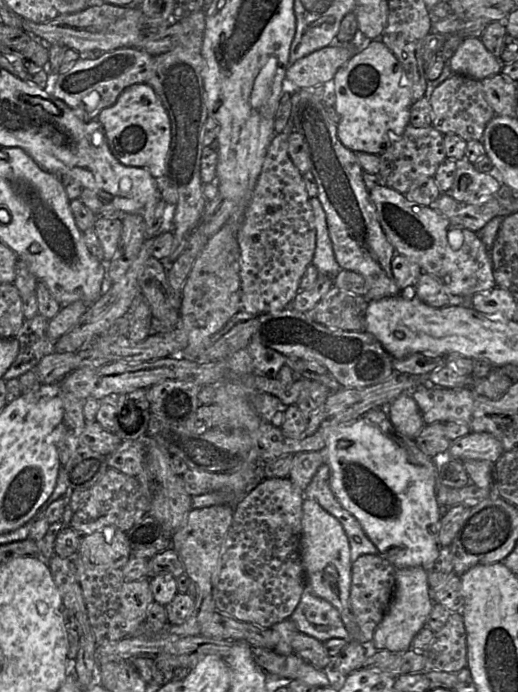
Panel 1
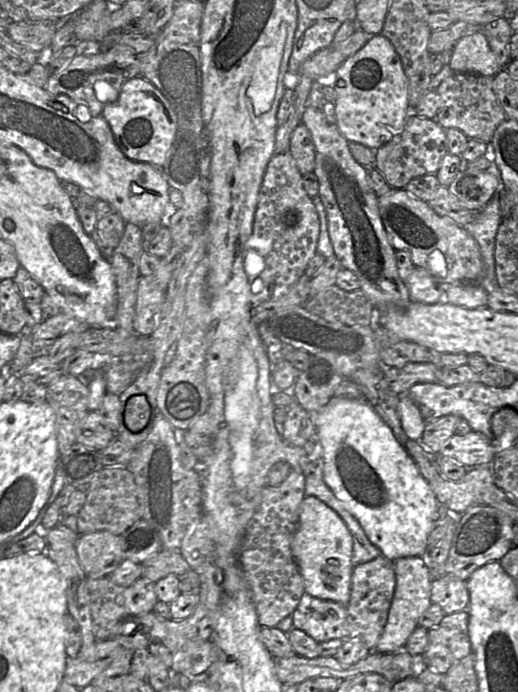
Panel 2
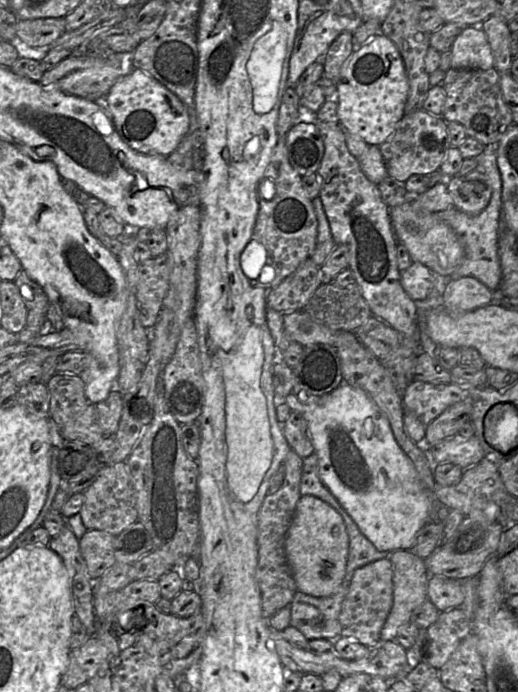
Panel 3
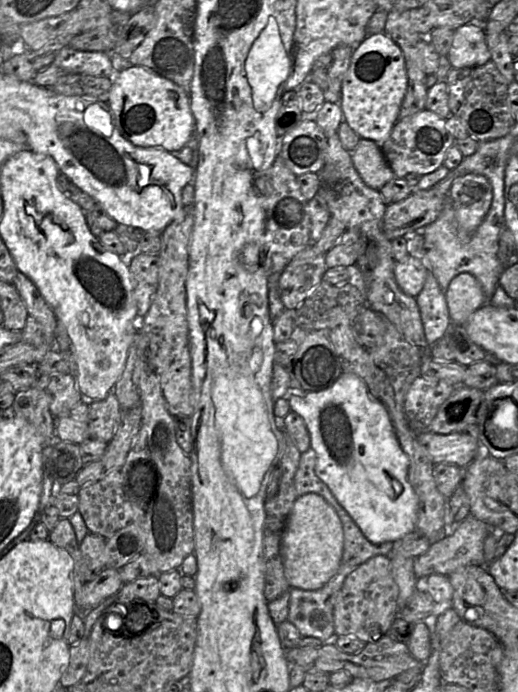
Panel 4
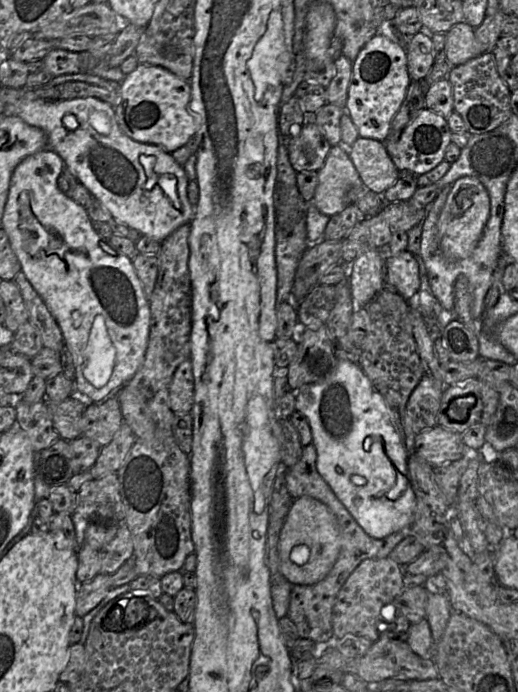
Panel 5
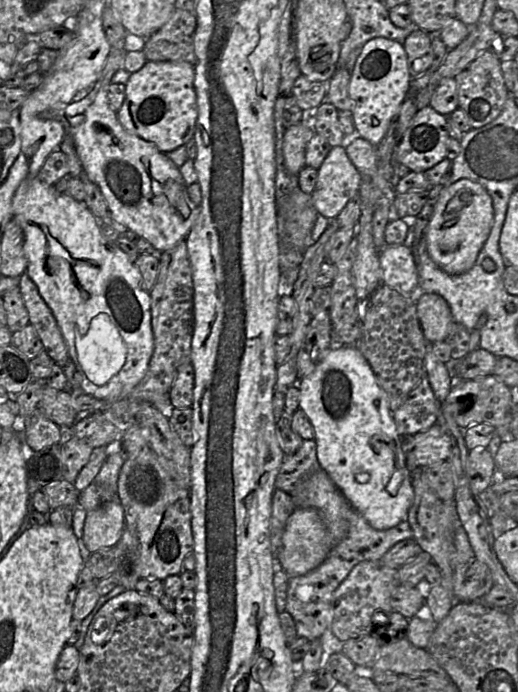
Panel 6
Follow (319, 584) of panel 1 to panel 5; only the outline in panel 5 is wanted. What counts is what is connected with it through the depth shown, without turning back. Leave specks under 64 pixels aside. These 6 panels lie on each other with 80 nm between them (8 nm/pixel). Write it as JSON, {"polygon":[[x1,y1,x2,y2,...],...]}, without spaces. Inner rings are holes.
{"polygon":[[302,496,292,502,279,537,280,573,292,585,313,585,323,580,340,552,340,527,323,502]]}

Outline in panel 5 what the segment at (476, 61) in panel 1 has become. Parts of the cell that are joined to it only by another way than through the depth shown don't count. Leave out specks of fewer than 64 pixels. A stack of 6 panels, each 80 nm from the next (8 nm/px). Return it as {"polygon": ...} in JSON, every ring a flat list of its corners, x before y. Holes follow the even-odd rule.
{"polygon":[[467,22,455,24,446,35,446,59,454,67,480,55,480,45,475,38,475,28]]}

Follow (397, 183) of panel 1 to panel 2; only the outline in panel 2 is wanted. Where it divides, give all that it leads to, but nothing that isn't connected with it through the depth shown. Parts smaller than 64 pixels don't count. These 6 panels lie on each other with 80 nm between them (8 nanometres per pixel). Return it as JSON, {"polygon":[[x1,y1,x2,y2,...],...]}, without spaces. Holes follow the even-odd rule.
{"polygon":[[410,113,403,130,375,150,375,168,384,176,391,188,404,189,414,178,435,174,447,152,445,129,435,119]]}

